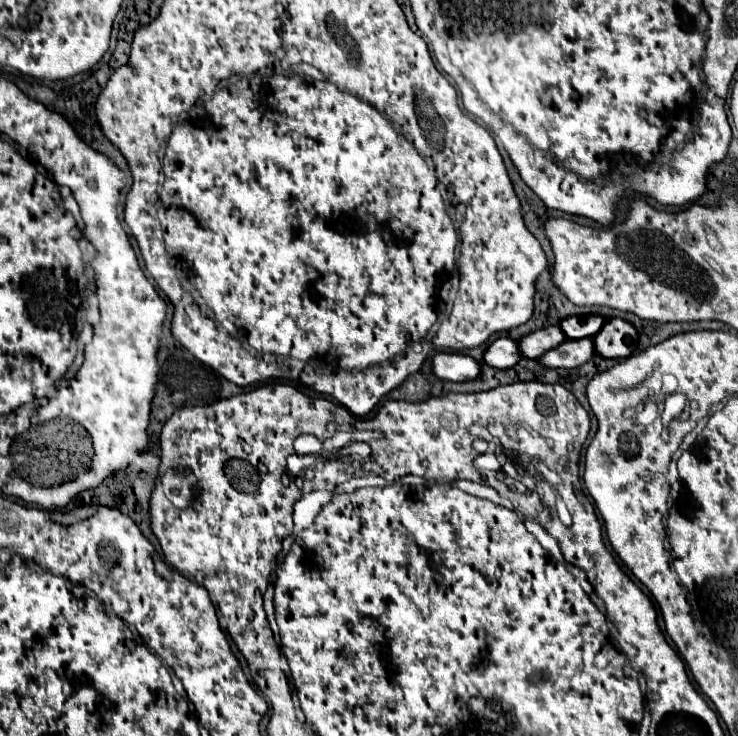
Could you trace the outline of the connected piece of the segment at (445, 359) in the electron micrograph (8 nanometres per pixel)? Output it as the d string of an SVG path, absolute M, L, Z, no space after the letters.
M436 353L432 369L446 381L470 381L480 375L480 363L464 353Z

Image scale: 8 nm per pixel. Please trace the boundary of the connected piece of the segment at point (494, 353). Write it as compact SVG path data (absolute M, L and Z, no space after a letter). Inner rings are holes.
M500 337L496 339L484 353L484 361L496 369L508 369L514 367L522 359L520 345L518 341L510 337Z

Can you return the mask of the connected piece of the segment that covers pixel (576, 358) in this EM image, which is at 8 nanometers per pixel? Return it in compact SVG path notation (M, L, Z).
M584 337L584 339L562 341L562 345L548 351L544 357L540 357L540 361L546 367L572 369L572 367L578 367L578 365L590 361L594 355L596 355L596 347L594 347L592 337Z

